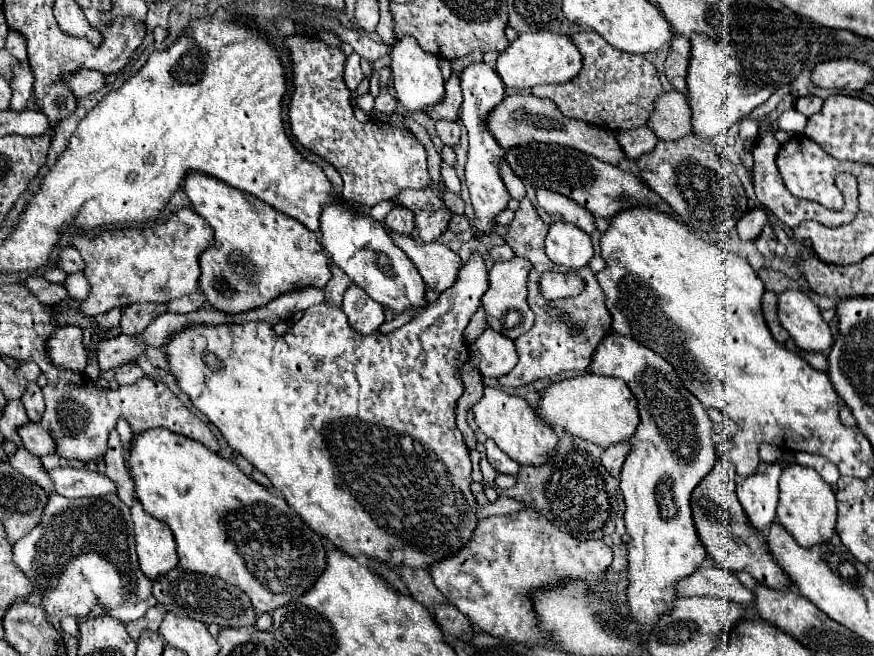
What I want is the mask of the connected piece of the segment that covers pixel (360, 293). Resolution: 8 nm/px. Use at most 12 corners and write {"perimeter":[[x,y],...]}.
{"perimeter":[[351,285],[343,311],[351,329],[375,333],[385,321],[383,307]]}

